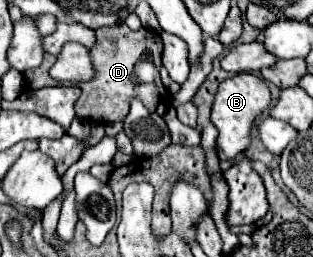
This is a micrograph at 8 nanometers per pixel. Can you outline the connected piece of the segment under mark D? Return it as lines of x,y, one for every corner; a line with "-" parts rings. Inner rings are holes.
124,22
114,24
110,28
98,28
96,44
90,50
90,58
94,64
94,78
78,86
82,94
74,106
76,116
98,124
122,122
128,114
132,98
140,98
150,112
158,112
160,116
164,116
170,94
160,82
160,72
158,72
160,54
162,54
160,36
146,28
134,32
-
148,64
150,64
150,70
142,70
142,66
148,66

